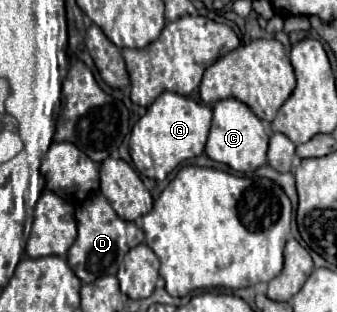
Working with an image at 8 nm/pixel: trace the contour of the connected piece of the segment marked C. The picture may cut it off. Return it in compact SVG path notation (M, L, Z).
M227 98L213 106L213 122L205 146L205 154L211 160L227 164L235 172L251 174L263 164L267 164L267 150L269 150L269 132L265 130L263 122L249 110L247 104L235 98Z

